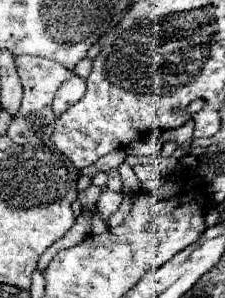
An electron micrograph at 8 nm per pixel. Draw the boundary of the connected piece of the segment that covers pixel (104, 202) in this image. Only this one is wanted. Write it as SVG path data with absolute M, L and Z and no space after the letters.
M104 188L104 190L102 190L102 196L100 196L98 204L96 204L96 208L98 208L98 216L108 224L110 216L118 210L120 202L122 202L122 194L112 192L112 190L106 190L106 188Z

